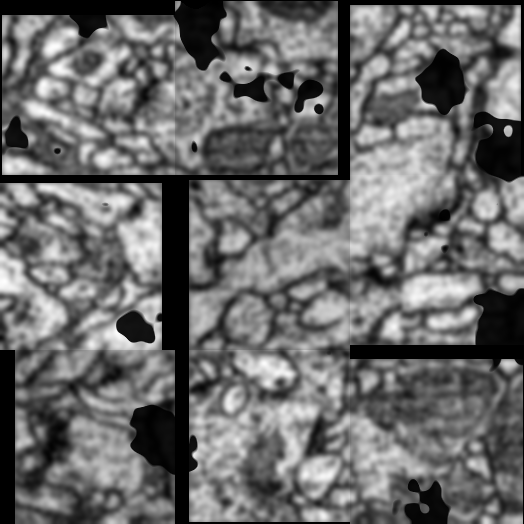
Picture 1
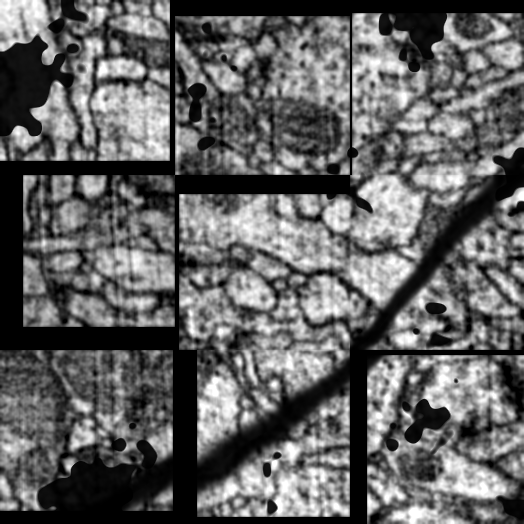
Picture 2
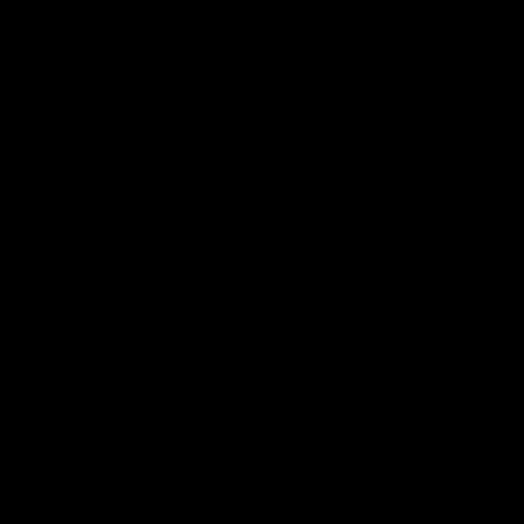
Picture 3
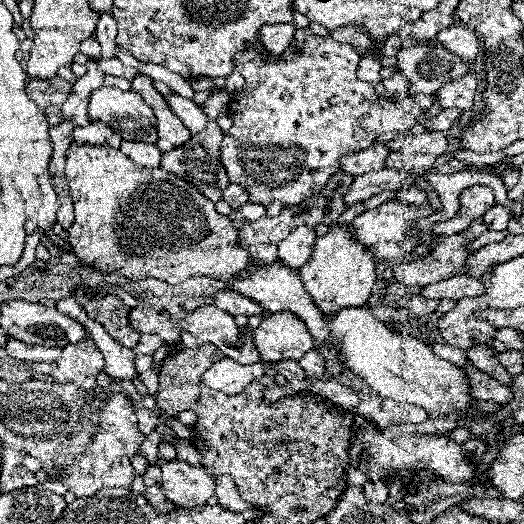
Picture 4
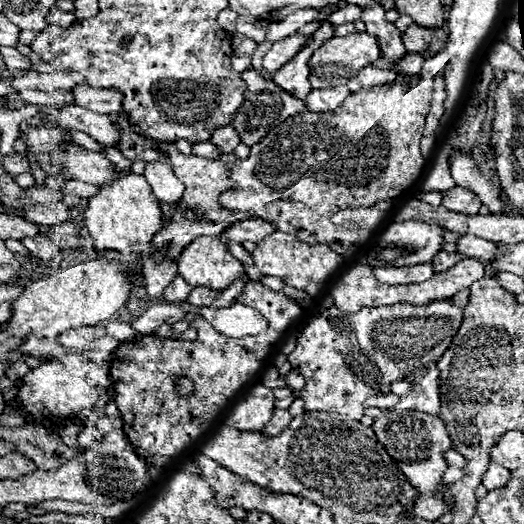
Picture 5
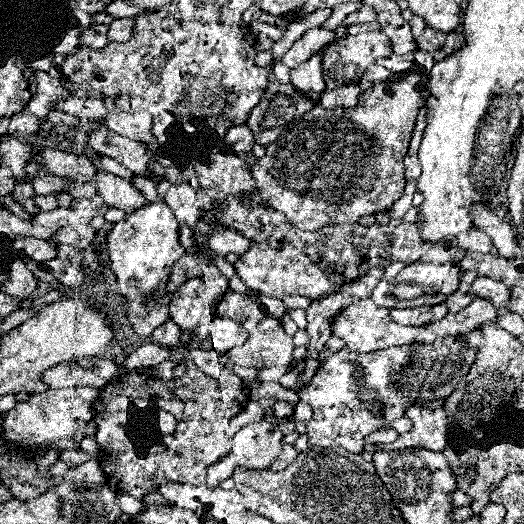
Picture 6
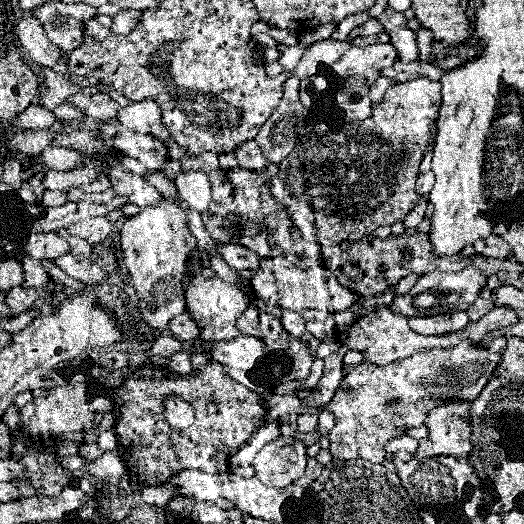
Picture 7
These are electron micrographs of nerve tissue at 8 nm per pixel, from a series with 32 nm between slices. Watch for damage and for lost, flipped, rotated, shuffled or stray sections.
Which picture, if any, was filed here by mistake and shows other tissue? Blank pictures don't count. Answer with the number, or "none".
none

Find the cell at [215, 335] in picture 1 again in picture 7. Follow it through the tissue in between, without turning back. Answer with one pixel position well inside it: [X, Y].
[183, 327]

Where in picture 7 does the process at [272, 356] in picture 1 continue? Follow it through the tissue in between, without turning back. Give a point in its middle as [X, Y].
[245, 352]

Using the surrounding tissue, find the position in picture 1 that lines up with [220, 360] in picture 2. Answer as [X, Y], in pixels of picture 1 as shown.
[362, 403]

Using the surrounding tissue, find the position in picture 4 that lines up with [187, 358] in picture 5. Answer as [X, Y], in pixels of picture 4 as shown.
[278, 415]

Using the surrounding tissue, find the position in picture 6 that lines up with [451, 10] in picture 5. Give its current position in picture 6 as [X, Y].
[465, 11]

